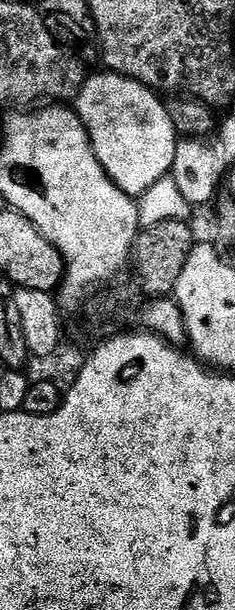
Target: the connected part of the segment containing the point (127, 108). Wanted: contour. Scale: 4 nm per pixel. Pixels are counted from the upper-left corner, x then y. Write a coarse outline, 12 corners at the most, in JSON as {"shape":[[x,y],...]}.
{"shape":[[90,73],[75,109],[99,162],[142,196],[179,135],[143,83]]}

